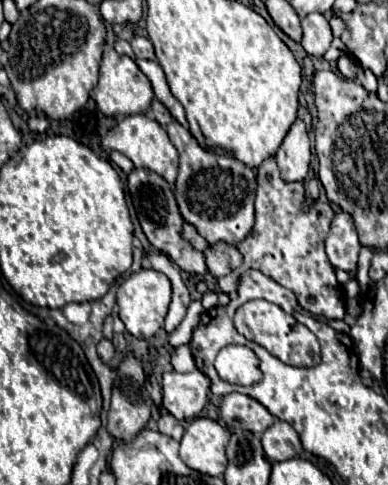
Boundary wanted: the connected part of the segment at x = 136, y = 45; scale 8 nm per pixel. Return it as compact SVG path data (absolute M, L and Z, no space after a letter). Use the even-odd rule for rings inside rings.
M133 36L131 38L131 48L135 52L137 58L147 58L147 60L153 60L155 52L153 52L153 44L149 38L143 38L143 36Z

